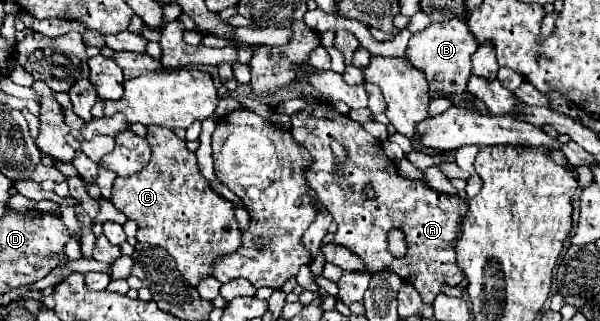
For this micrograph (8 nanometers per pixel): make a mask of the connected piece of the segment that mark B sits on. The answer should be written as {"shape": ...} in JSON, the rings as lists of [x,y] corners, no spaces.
{"shape":[[[467,16],[447,22],[447,24],[429,24],[423,32],[413,34],[407,46],[407,58],[415,68],[419,68],[429,82],[429,98],[447,98],[467,90],[471,76],[471,54],[477,50],[477,40],[473,38]]]}

